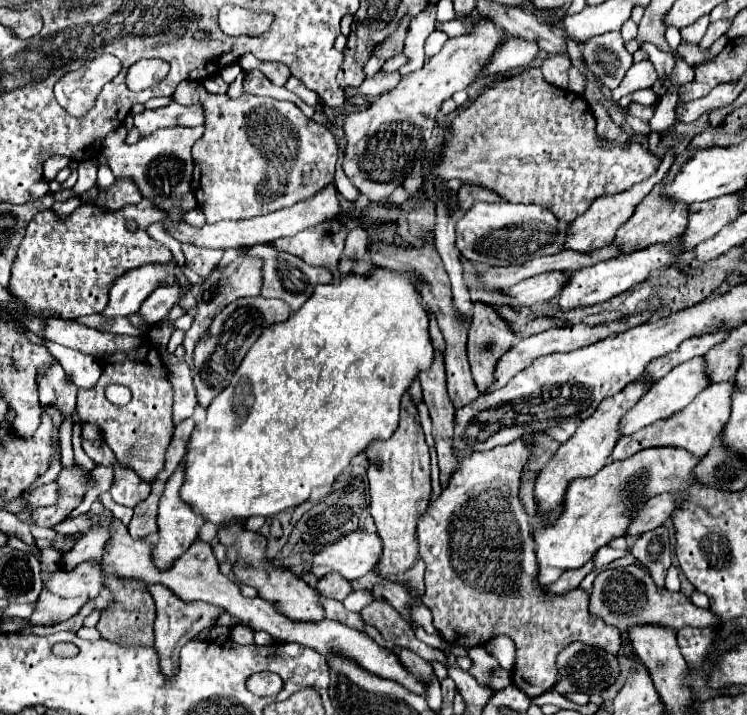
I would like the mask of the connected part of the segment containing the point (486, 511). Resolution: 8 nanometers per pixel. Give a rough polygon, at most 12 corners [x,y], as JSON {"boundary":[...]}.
{"boundary":[[539,433],[459,461],[417,519],[447,643],[515,643],[539,697],[573,639],[619,653],[581,587],[537,583],[519,499]]}

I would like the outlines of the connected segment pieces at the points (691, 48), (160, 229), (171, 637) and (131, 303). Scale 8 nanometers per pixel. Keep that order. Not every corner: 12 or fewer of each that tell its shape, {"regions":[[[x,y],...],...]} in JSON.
{"regions":[[[719,37],[709,49],[679,43],[679,55],[697,67],[715,59],[729,37]],[[163,221],[150,225],[147,233],[167,246],[179,266],[185,264],[181,243],[168,235]],[[151,585],[161,675],[179,671],[179,649],[213,627],[223,607],[187,603]],[[145,265],[117,279],[101,317],[137,313],[139,303],[173,273],[167,265]]]}

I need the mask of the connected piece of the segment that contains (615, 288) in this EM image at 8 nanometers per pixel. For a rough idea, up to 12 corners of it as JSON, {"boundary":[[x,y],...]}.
{"boundary":[[679,241],[573,269],[561,311],[609,301],[673,263]]}

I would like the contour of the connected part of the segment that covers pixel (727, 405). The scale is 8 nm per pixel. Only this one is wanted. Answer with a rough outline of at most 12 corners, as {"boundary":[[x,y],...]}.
{"boundary":[[731,381],[621,437],[611,459],[683,447],[703,459],[731,411]]}

